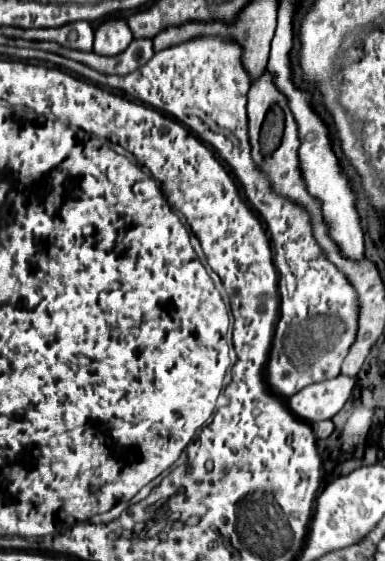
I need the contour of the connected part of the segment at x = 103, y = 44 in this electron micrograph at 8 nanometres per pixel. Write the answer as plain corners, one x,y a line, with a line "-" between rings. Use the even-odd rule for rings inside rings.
107,20
101,22
95,30
95,46
93,52
99,56
117,56
119,52
127,50
127,44
131,44
133,34
125,20

